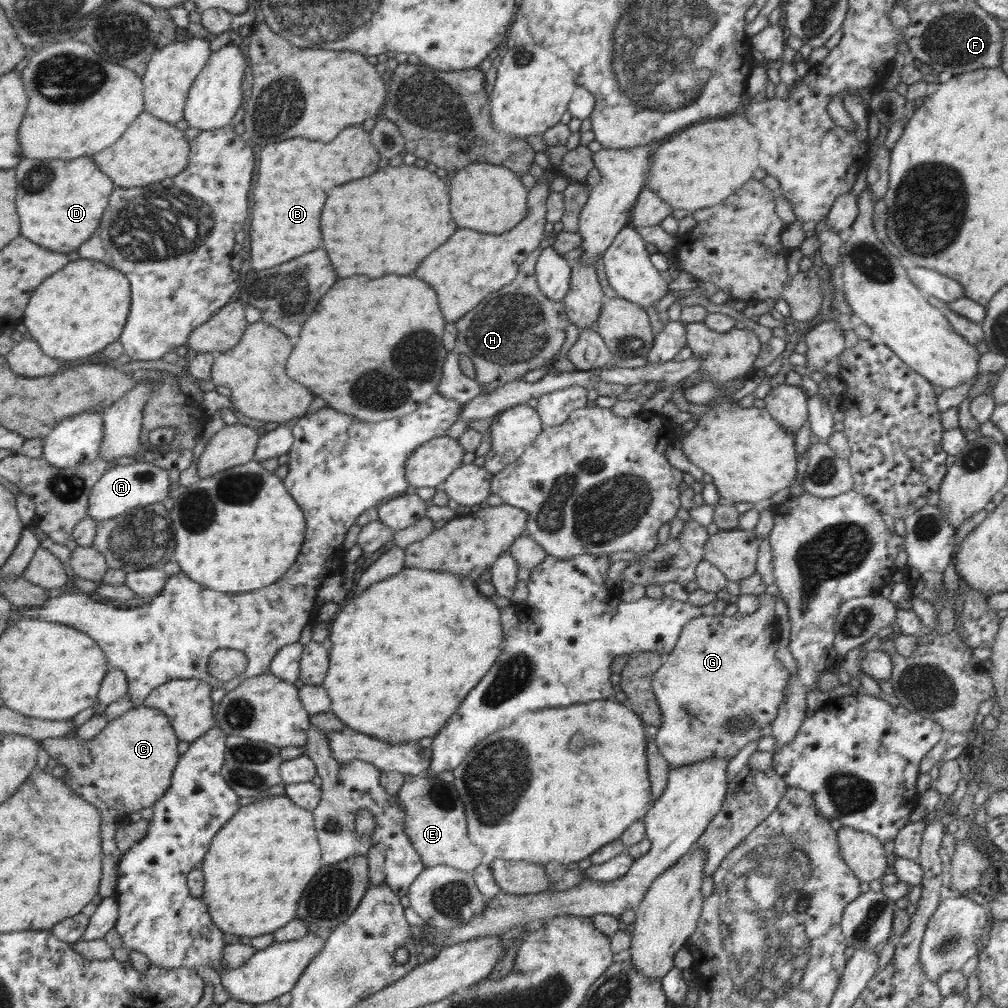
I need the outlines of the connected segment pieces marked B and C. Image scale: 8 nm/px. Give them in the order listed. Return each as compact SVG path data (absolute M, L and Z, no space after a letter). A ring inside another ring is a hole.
M361 125L350 126L344 128L330 144L290 138L262 148L250 220L250 264L254 270L284 264L318 248L322 240L320 212L324 198L328 198L326 188L376 172L380 154L374 150L369 136L370 133Z
M132 707L96 734L90 742L84 742L77 735L70 738L47 738L40 742L50 758L64 765L66 775L62 777L68 787L90 804L100 808L102 814L102 878L98 895L113 897L118 880L120 850L113 843L114 824L123 822L132 812L154 805L168 790L172 773L177 766L179 738L174 734L170 718L162 711L147 707Z

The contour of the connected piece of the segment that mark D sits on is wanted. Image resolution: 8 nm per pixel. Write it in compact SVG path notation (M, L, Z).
M90 156L74 160L22 160L16 166L16 208L20 214L20 232L32 242L45 249L66 253L77 251L84 240L88 240L100 226L100 218L108 206L110 194L114 190L112 180L100 172L100 168L90 160Z

